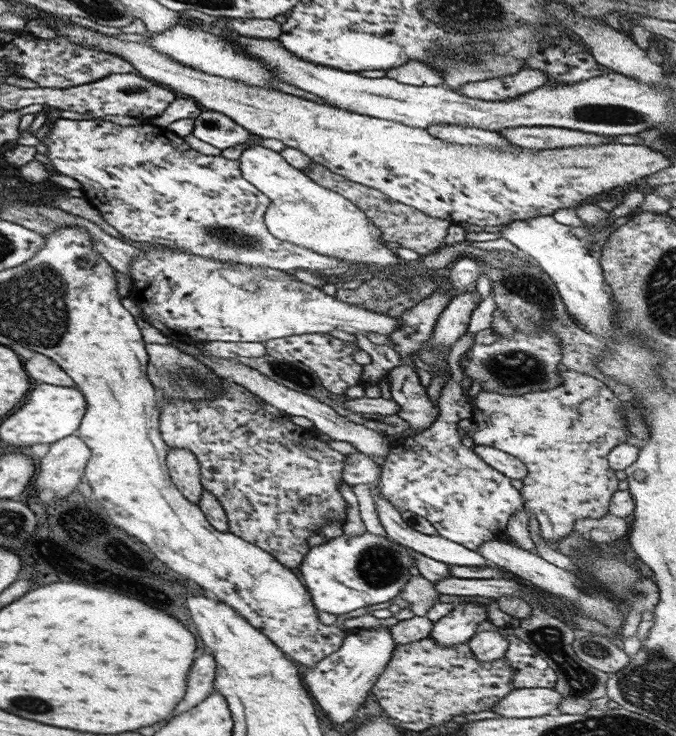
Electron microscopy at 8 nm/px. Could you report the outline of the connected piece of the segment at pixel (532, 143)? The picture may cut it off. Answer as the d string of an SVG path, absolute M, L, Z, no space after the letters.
M509 127L501 129L499 134L511 146L519 149L543 150L569 146L593 146L614 142L611 136L557 127Z

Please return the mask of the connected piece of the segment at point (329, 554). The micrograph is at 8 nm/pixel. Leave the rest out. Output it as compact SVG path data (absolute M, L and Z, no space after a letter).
M365 531L353 537L342 533L337 538L329 538L324 544L309 548L296 573L308 589L317 613L327 612L339 616L392 599L409 579L410 566L415 566L411 550L388 537Z

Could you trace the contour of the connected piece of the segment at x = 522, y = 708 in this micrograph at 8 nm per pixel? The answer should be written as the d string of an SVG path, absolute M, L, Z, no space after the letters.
M516 688L497 701L491 707L491 712L499 714L501 718L543 716L557 708L561 699L561 694L557 694L553 688Z

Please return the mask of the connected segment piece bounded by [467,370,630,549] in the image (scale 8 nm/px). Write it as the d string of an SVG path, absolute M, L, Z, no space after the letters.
M563 371L559 374L560 384L556 387L549 388L549 390L535 390L535 392L527 392L521 396L501 396L501 394L493 394L493 392L485 392L480 390L474 398L472 405L471 421L475 424L474 431L468 431L467 435L473 440L475 445L490 446L497 448L497 450L506 452L514 456L526 466L527 475L523 477L522 487L519 490L523 500L523 509L529 514L533 514L533 518L537 520L539 526L539 534L544 539L543 541L549 545L551 549L555 547L555 541L559 541L563 535L567 535L573 528L573 523L579 518L601 518L608 513L608 504L611 495L617 491L618 480L615 477L614 470L609 468L606 460L606 454L613 448L613 446L630 441L629 432L625 428L625 419L616 412L620 408L620 401L618 398L597 378L585 376L579 372Z

